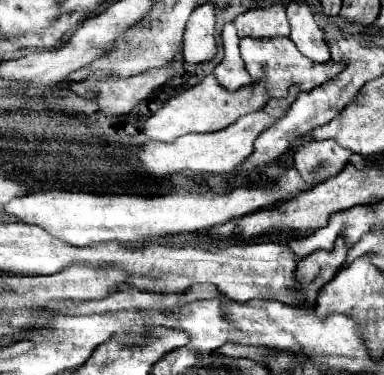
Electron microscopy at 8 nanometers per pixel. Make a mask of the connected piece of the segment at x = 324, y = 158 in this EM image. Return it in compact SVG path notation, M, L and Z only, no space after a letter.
M307 141L295 153L295 167L309 187L335 177L351 159L351 151L335 141Z

